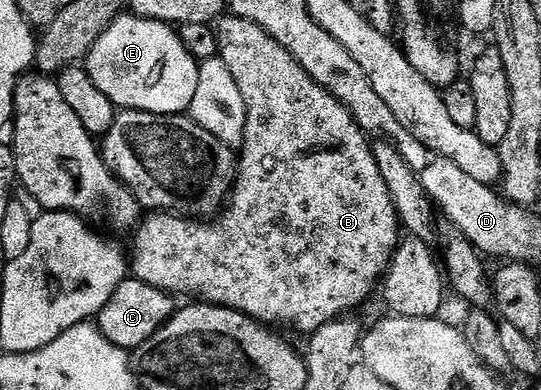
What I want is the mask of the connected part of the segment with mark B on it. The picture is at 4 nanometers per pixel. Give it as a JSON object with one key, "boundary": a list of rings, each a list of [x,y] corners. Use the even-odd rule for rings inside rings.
{"boundary":[[[225,16],[218,25],[218,40],[220,43],[219,60],[230,71],[234,83],[238,83],[238,91],[242,91],[244,102],[248,108],[244,144],[238,153],[238,168],[236,183],[232,187],[230,200],[226,208],[209,223],[204,219],[189,219],[172,211],[156,211],[145,216],[135,230],[136,242],[130,253],[130,269],[135,280],[171,293],[188,297],[184,299],[199,299],[210,305],[223,305],[225,309],[237,309],[245,313],[253,321],[259,321],[268,327],[285,325],[288,329],[297,329],[300,333],[311,335],[319,331],[323,325],[351,314],[372,292],[377,292],[382,278],[388,271],[392,255],[402,240],[400,216],[396,214],[394,199],[386,187],[386,179],[382,179],[382,171],[378,171],[376,157],[372,153],[369,134],[361,129],[352,117],[352,112],[330,91],[326,91],[314,78],[282,46],[276,42],[262,27],[250,23],[241,17]]]}

